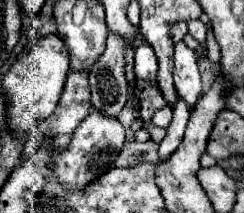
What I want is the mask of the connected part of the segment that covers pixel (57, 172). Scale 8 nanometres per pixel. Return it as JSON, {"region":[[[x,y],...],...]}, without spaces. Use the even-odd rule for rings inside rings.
{"region":[[[90,109],[90,115],[78,125],[74,131],[72,141],[64,151],[60,151],[54,159],[54,177],[58,183],[66,185],[68,189],[82,191],[88,183],[96,181],[100,175],[104,175],[108,169],[114,167],[114,161],[124,145],[124,127],[116,117],[104,117],[96,113],[96,109]]]}

